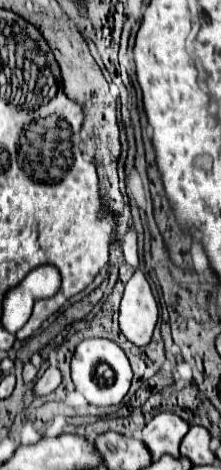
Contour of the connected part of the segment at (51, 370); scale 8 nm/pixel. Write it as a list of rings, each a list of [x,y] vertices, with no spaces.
[[[50,365],[50,367],[44,371],[44,375],[36,381],[36,385],[34,385],[34,393],[36,393],[38,397],[40,397],[40,395],[46,395],[46,393],[54,391],[54,389],[60,385],[60,381],[62,381],[62,373],[60,373],[60,369],[54,367],[54,365]]]

